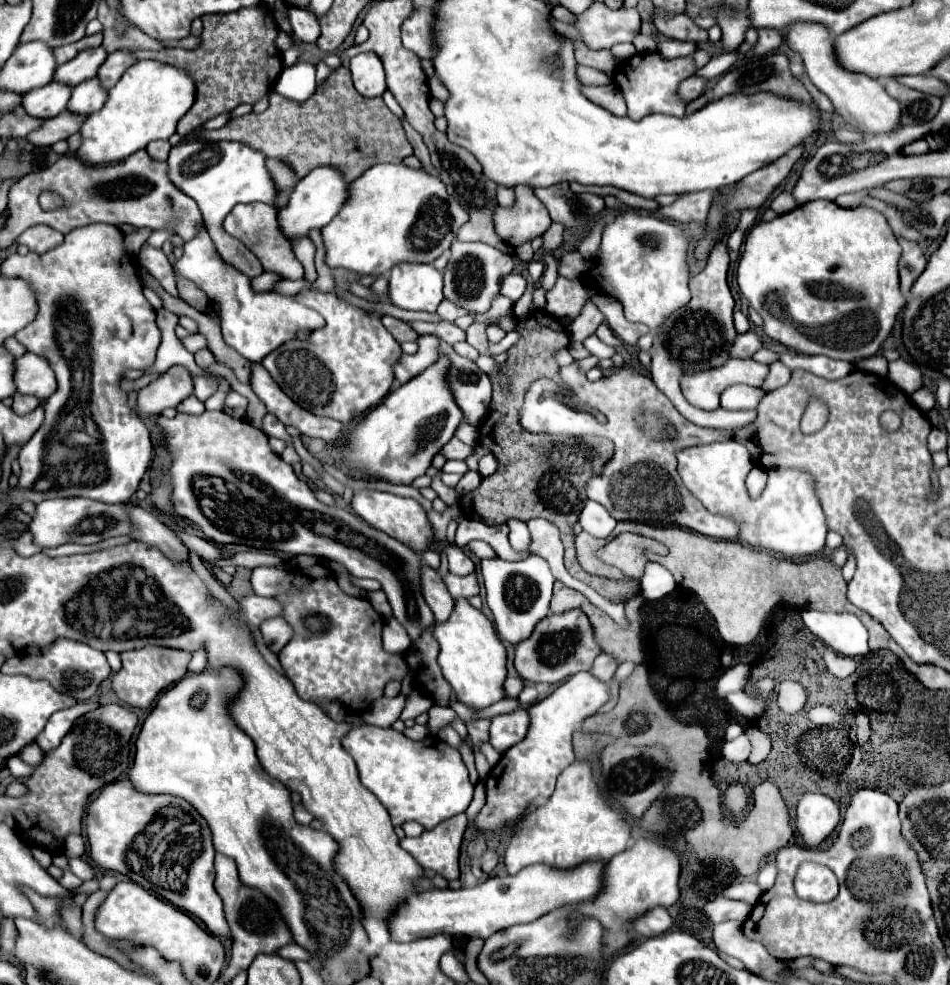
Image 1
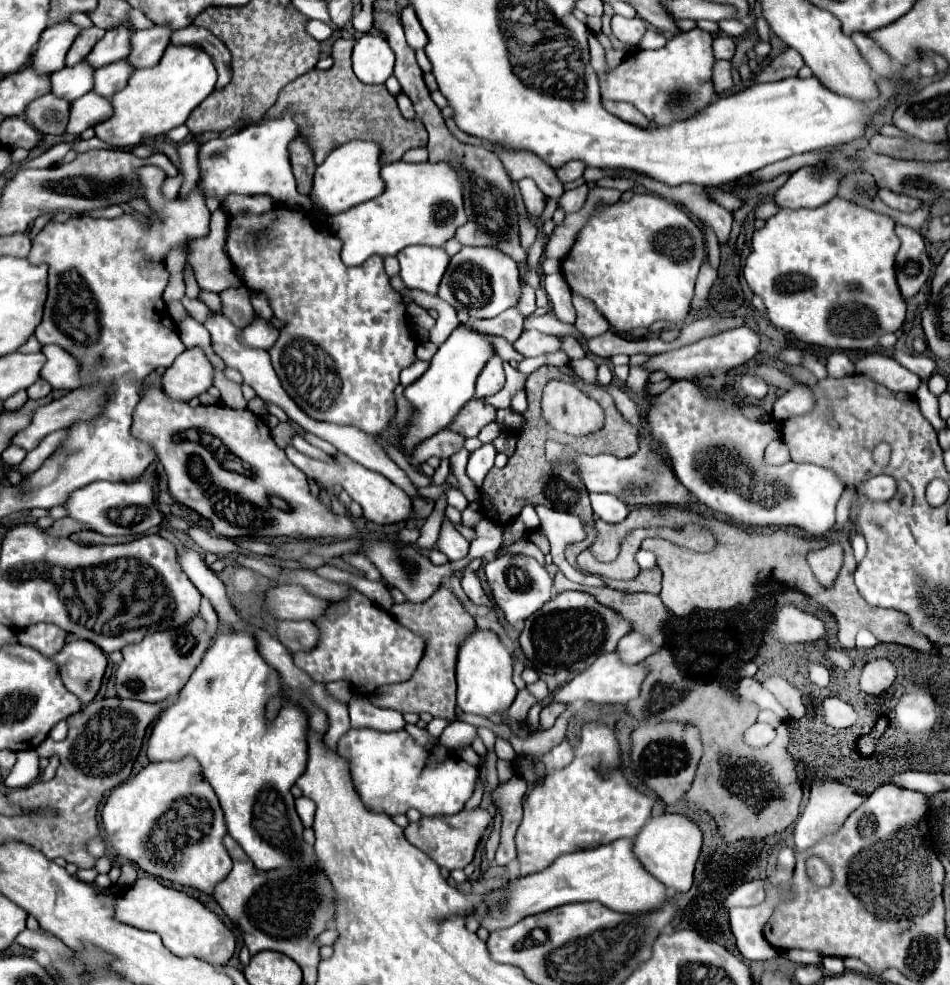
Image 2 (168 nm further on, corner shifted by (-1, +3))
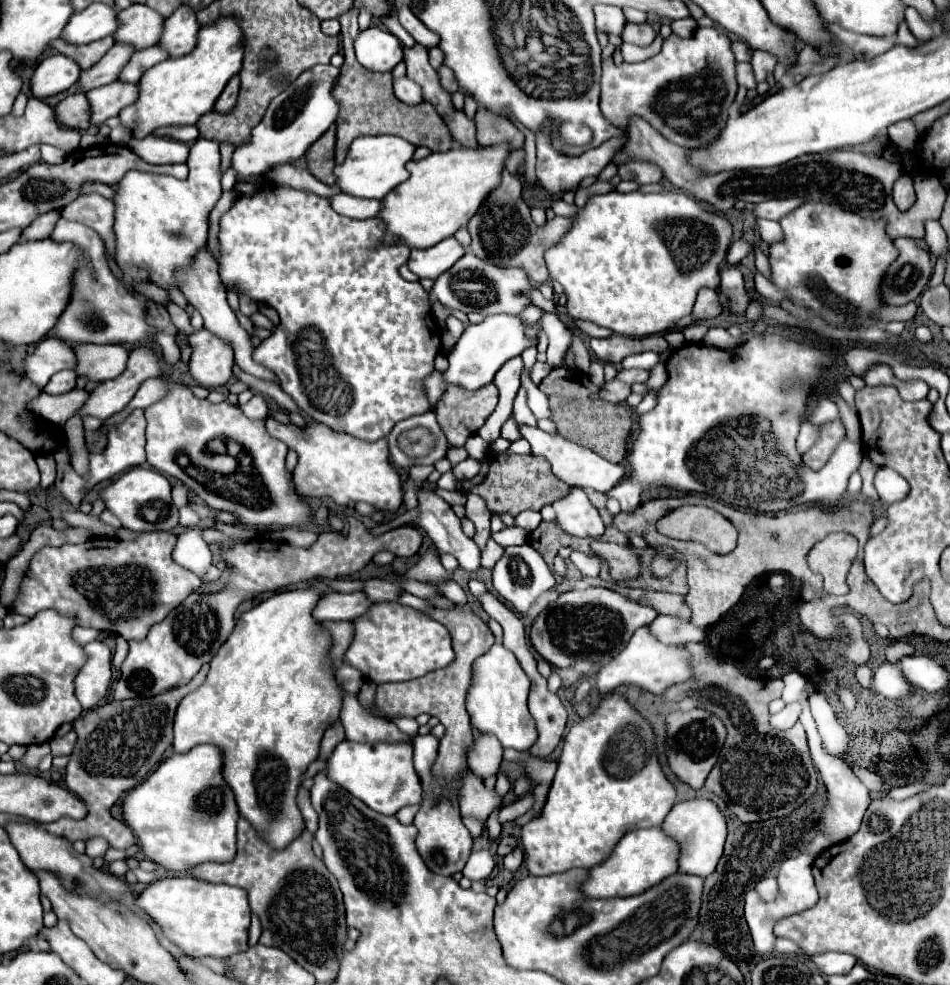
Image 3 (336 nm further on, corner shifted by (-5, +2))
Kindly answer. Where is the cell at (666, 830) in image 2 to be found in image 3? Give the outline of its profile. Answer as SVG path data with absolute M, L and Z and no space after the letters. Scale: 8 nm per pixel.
M688 799L688 801L676 803L668 813L666 821L662 823L662 829L668 835L674 835L674 839L678 839L682 847L678 871L686 871L702 877L708 877L710 873L714 873L724 853L724 841L726 841L728 829L726 829L726 817L722 815L722 811L712 799Z

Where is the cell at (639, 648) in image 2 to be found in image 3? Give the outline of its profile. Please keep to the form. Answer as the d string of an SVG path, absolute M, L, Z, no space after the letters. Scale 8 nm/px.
M660 615L652 625L650 629L654 631L654 635L658 639L664 639L666 643L676 643L678 639L682 643L686 641L704 641L708 637L708 631L706 627L698 627L686 619L680 619L680 617L672 617L672 615Z

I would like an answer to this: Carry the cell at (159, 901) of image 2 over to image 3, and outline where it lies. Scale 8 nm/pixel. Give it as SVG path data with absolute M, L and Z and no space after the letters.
M168 877L148 885L136 903L186 955L226 959L248 949L250 907L248 893L240 887L212 885L194 877Z

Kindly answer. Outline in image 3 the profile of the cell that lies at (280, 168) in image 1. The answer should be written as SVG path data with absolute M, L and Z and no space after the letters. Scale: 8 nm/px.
M336 125L330 127L330 131L326 131L326 135L322 135L312 147L310 151L306 151L306 161L308 161L308 171L320 179L326 185L334 185L336 183L336 175L334 175L334 145L336 145Z

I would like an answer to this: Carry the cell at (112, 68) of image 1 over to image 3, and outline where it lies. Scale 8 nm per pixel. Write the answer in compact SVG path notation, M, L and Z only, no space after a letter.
M182 5L166 19L160 43L166 47L166 51L170 51L170 57L180 57L196 47L198 31L200 23L196 19L196 11Z

